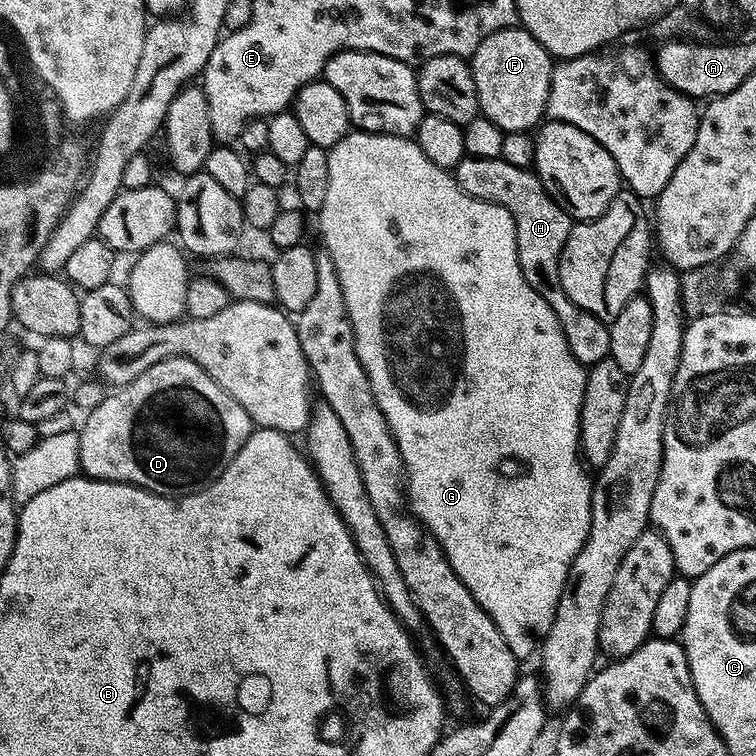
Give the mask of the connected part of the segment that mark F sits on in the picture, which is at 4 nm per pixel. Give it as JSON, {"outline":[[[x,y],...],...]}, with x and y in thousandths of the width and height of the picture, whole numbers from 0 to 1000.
{"outline":[[[693,36],[665,37],[648,45],[627,66],[622,83],[636,149],[653,167],[665,175],[702,176],[721,157],[733,77]]]}

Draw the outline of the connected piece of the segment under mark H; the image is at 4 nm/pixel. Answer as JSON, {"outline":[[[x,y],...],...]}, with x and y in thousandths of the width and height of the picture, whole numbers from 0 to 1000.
{"outline":[[[615,205],[601,225],[606,246],[616,257],[634,265],[647,265],[651,270],[675,278],[675,288],[680,288],[683,300],[683,324],[685,325],[685,347],[690,352],[690,362],[701,378],[733,410],[738,426],[743,431],[743,442],[749,442],[749,452],[754,458],[754,468],[765,474],[765,479],[782,484],[806,475],[807,433],[800,425],[786,421],[775,410],[759,405],[754,394],[749,394],[749,384],[743,384],[743,368],[738,362],[743,325],[749,325],[749,315],[758,299],[758,290],[746,279],[746,274],[720,250],[720,243],[708,226],[685,220],[675,220],[668,212],[644,212]]]}

